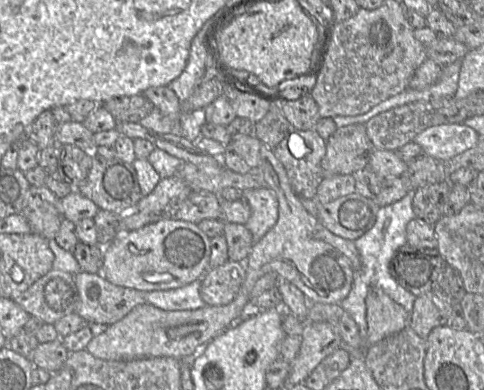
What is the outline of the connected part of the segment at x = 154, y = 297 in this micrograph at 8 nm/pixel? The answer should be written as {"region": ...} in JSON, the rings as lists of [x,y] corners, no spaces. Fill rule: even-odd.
{"region":[[[201,280],[183,287],[145,292],[146,303],[166,311],[196,310],[207,306],[200,296]]]}

